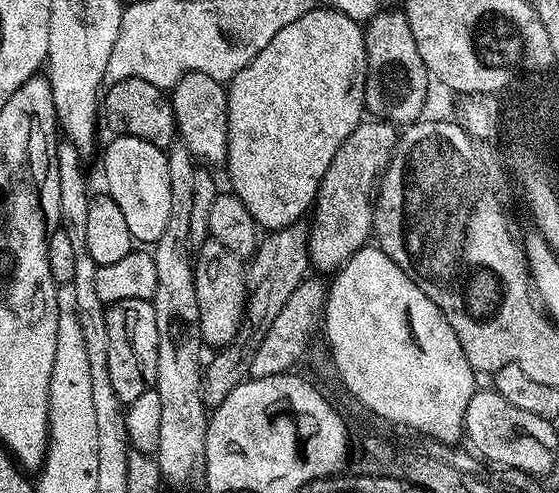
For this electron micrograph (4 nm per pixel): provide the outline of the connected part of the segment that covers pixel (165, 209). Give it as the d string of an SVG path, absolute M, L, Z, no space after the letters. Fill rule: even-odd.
M117 136L105 150L105 182L109 197L119 204L131 236L141 244L152 244L163 236L167 216L171 216L171 179L167 173L166 151L142 138Z

